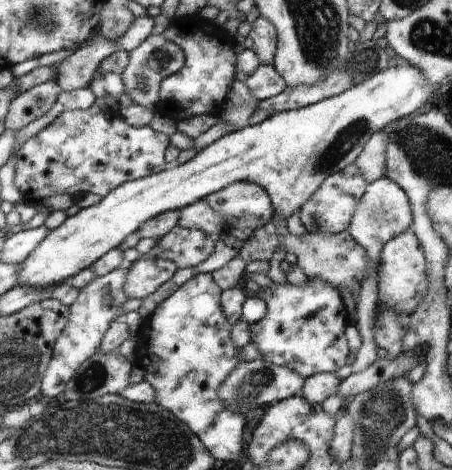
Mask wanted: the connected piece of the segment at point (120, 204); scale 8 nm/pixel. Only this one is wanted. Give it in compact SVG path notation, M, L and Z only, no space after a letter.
M401 63L399 65L397 64L396 67L387 66L385 71L375 73L373 77L369 77L367 81L363 81L361 85L355 85L355 87L351 87L351 89L347 89L347 91L344 91L335 97L322 99L316 104L301 109L274 113L271 117L268 117L266 120L262 121L262 123L259 123L259 125L250 125L245 129L235 130L230 134L225 134L215 142L197 152L196 155L188 162L181 165L172 164L165 170L160 171L159 173L154 173L149 177L124 183L124 185L121 185L121 187L118 187L111 194L107 195L107 197L104 197L99 203L89 208L83 208L74 216L69 217L63 225L58 226L58 229L52 230L51 235L49 235L49 237L47 237L47 239L45 239L45 241L43 241L43 243L41 243L41 245L33 251L33 254L29 255L27 262L23 263L23 269L21 269L21 283L19 283L19 286L37 287L37 289L51 290L63 282L70 281L73 277L75 277L75 275L79 275L81 271L91 268L95 265L95 263L97 263L97 261L103 259L110 251L121 248L123 241L125 241L129 235L137 233L137 231L139 231L139 229L141 229L147 221L155 219L157 215L165 214L165 211L181 209L181 207L187 207L187 205L191 205L191 203L204 200L215 191L219 191L223 189L223 187L229 186L231 183L251 182L260 185L263 189L265 189L265 191L267 191L269 197L271 198L272 211L277 213L277 215L283 215L283 217L287 220L287 218L291 217L297 209L301 209L308 199L320 189L320 186L325 182L325 179L329 178L329 175L333 175L337 171L344 170L348 165L355 164L355 159L359 157L359 153L363 151L363 147L365 147L365 143L369 141L371 135L377 133L377 131L381 131L381 129L384 129L390 123L396 122L399 118L404 118L405 116L418 113L429 107L429 102L432 99L431 91L433 91L433 84L429 83L429 79L425 77L425 73L423 73L421 69L417 69L417 67L413 67L413 65L409 65L407 63Z

